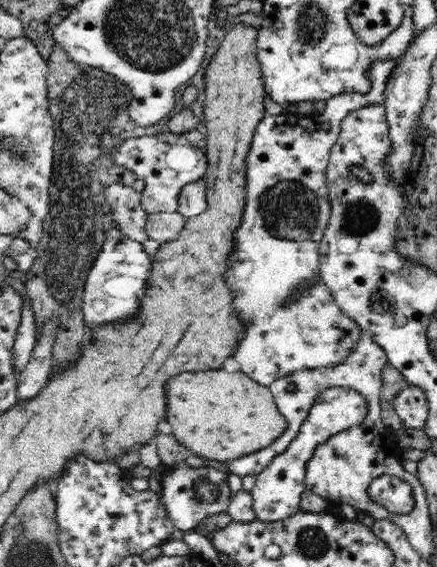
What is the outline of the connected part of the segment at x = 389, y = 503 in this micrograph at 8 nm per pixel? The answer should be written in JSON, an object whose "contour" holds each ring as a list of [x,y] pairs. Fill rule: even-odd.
{"contour":[[[392,476],[374,479],[367,489],[371,500],[394,515],[408,515],[414,507],[414,492],[408,482]]]}

